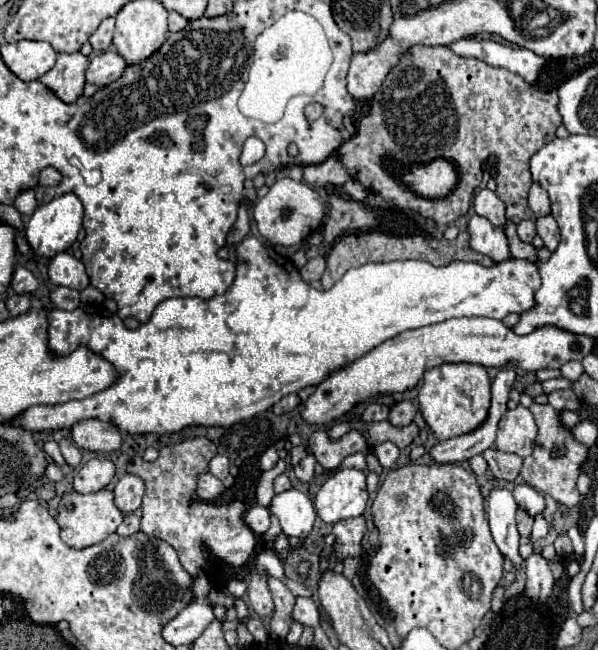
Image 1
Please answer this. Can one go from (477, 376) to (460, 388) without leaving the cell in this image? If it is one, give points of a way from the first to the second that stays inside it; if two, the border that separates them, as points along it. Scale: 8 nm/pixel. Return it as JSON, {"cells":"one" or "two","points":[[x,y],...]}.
{"cells":"one","points":[[463,374]]}

